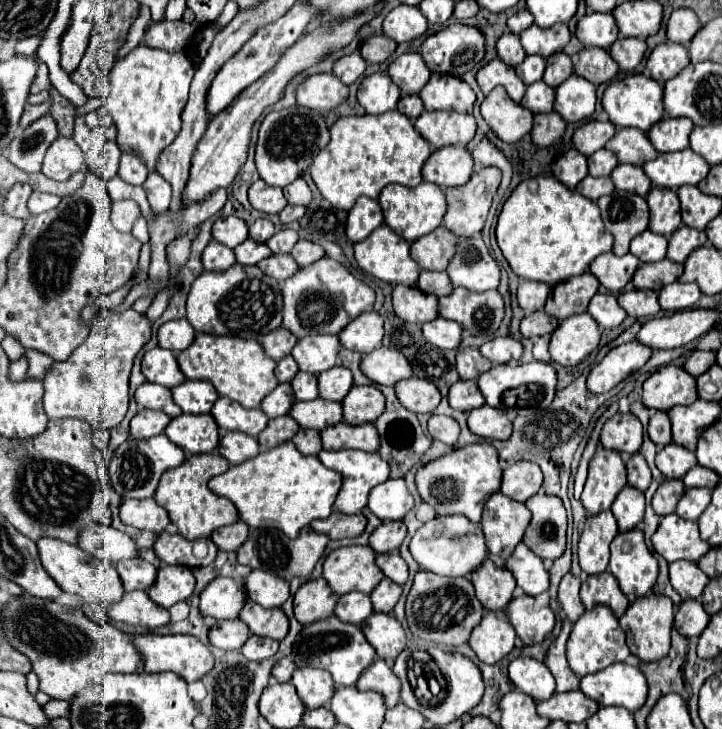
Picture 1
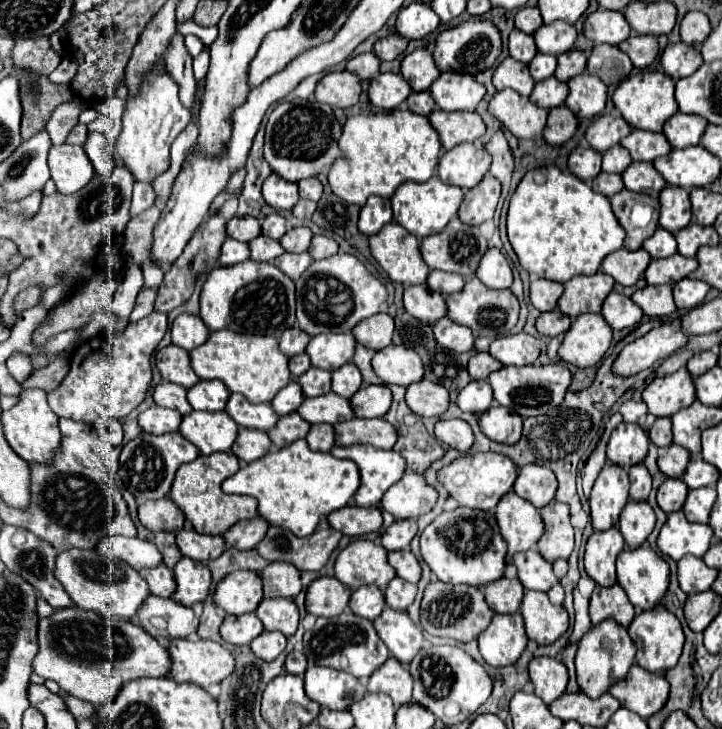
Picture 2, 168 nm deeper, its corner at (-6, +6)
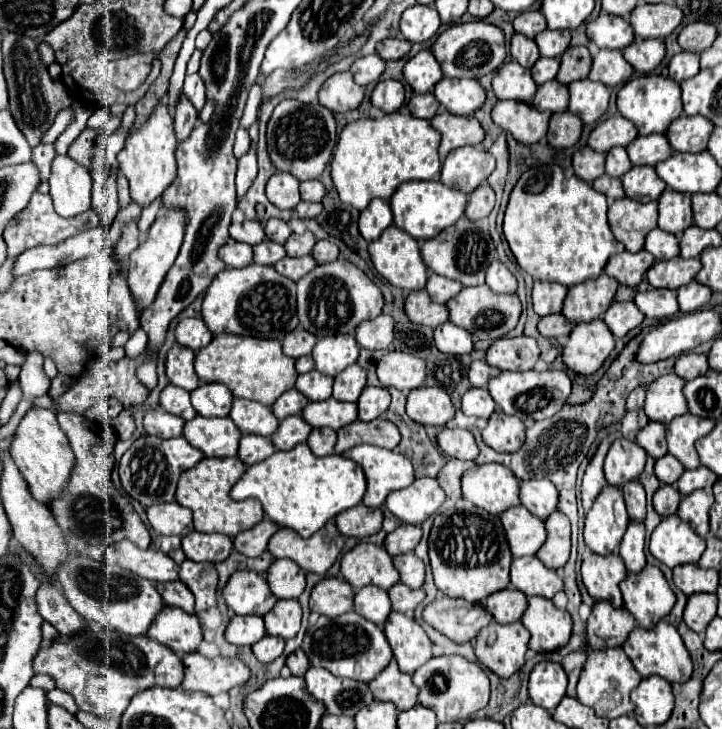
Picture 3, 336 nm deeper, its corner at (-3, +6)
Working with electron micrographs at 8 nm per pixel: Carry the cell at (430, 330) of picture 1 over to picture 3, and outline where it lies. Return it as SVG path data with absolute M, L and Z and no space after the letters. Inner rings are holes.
M445 322L435 328L435 344L441 352L453 354L453 356L463 356L473 350L473 340L467 330L453 326L451 322Z

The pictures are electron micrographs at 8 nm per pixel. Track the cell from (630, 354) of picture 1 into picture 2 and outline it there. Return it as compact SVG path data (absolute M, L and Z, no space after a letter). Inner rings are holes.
M662 322L662 326L652 328L646 336L624 346L620 356L614 360L614 374L638 374L682 350L688 344L688 338L690 336L684 334L680 322Z

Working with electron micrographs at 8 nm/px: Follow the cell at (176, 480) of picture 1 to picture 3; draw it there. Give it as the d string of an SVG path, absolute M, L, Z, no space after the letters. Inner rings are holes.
M203 458L191 470L185 470L177 484L177 502L193 512L193 524L197 532L221 532L231 538L263 520L263 508L259 500L233 500L229 490L243 476L245 464L237 458Z

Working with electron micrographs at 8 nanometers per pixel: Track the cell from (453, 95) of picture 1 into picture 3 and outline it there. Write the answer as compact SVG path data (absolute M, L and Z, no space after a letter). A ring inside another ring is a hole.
M443 78L435 84L433 90L439 104L445 106L451 114L471 116L485 102L485 90L477 80L455 80Z

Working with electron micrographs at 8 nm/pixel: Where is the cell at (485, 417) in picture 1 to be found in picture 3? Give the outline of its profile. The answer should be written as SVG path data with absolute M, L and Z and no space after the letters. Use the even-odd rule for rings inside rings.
M495 410L495 414L491 414L491 420L487 420L481 436L483 442L497 452L515 452L525 442L525 426L519 418Z

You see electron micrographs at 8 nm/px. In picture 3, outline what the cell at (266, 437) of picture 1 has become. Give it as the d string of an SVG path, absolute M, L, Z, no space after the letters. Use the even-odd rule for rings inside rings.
M291 416L281 420L279 428L271 436L271 442L277 450L291 450L293 446L305 442L309 432L311 432L311 426L301 416Z

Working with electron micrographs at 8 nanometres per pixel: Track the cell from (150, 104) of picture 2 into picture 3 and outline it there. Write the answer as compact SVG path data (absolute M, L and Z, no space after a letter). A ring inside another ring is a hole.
M161 102L159 106L155 106L155 112L149 114L147 122L143 122L137 130L133 130L127 136L123 150L117 154L119 170L129 180L131 198L137 204L147 206L157 196L161 196L165 192L165 188L173 182L173 178L177 174L175 148L177 148L177 138L175 138L173 116L171 116L171 110L167 108L167 104Z

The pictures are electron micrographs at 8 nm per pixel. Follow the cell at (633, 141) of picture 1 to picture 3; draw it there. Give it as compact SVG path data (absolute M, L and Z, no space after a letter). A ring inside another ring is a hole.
M649 134L649 136L639 136L631 146L627 146L627 154L635 166L649 164L655 166L661 160L667 160L673 150L663 134Z

